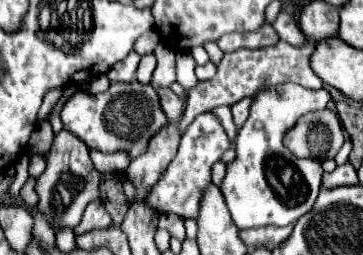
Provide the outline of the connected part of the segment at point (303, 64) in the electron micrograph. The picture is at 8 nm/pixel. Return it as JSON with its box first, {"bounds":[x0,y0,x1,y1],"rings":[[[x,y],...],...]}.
{"bounds":[180,40,322,130],"rings":[[[282,40],[278,44],[266,46],[266,48],[258,48],[258,50],[250,50],[250,48],[242,48],[240,52],[232,52],[232,54],[224,54],[222,62],[218,64],[218,72],[212,80],[200,82],[196,88],[192,88],[192,92],[188,92],[186,98],[186,110],[184,110],[184,118],[180,122],[180,130],[186,130],[186,126],[202,112],[208,112],[216,106],[232,106],[236,102],[240,102],[246,96],[256,96],[262,88],[270,88],[276,84],[284,84],[284,82],[296,82],[304,88],[320,88],[322,80],[312,72],[310,68],[310,56],[314,52],[314,44],[308,42],[300,48],[292,48],[290,44],[284,44]]]}

